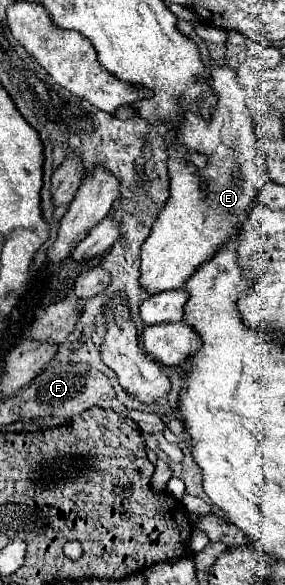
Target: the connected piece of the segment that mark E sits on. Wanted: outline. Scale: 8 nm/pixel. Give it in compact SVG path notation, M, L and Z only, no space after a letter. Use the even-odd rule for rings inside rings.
M213 66L207 82L217 96L217 104L209 118L187 110L183 124L175 130L173 144L167 152L171 196L159 212L151 236L141 246L141 284L151 294L181 288L201 264L209 262L231 242L239 234L257 190L269 180L265 160L257 160L255 112L247 102L247 88L239 82L237 72L229 66ZM189 152L207 156L207 166L197 168L189 162L185 156Z

